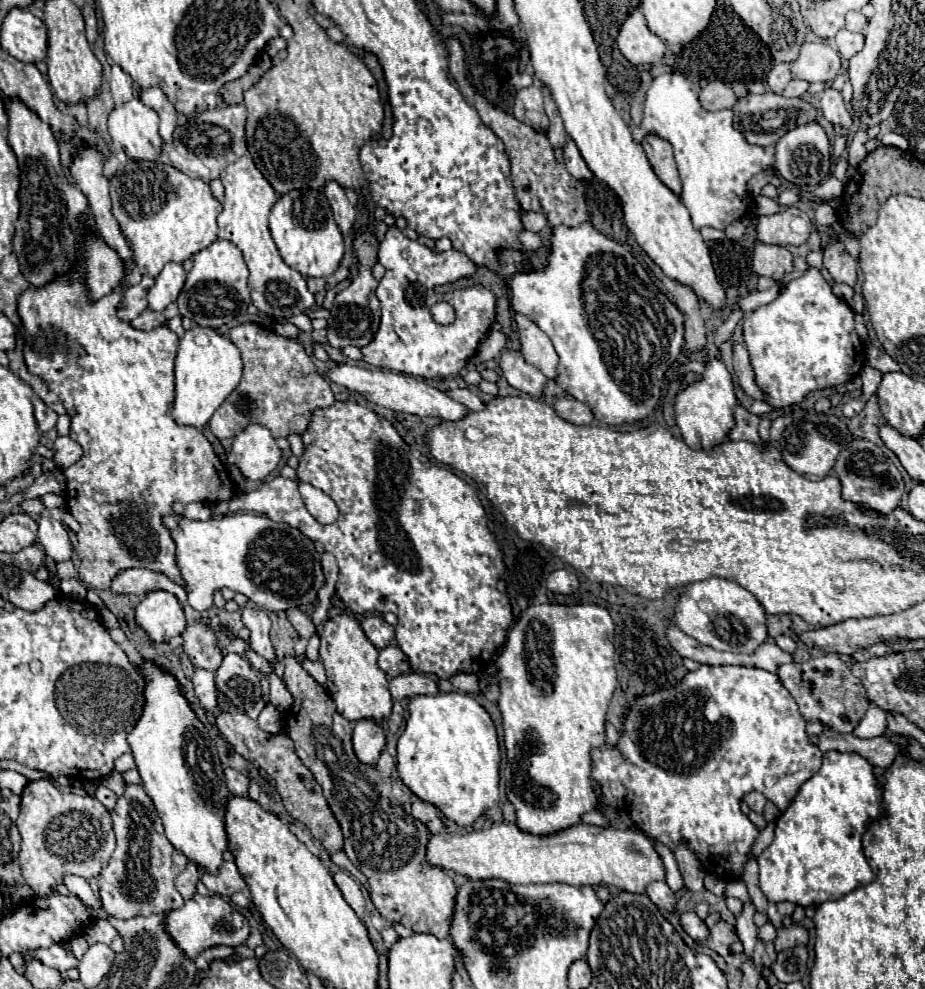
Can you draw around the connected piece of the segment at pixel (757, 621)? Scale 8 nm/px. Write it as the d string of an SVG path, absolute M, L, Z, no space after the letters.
M724 578L690 584L676 604L674 622L684 634L714 650L752 654L768 638L764 606L748 590Z

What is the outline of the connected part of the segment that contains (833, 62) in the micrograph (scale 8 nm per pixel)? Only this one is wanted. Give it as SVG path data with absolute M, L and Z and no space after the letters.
M822 40L806 42L796 62L792 62L794 78L808 82L830 82L840 72L840 54Z

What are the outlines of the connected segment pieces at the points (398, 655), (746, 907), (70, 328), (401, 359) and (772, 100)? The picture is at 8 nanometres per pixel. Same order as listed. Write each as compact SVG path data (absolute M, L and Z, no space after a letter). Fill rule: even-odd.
M390 644L384 650L380 650L378 666L386 672L388 678L394 678L394 676L410 672L410 662L408 662L406 654L396 644Z
M752 902L745 903L743 905L743 912L735 925L739 939L743 944L744 952L748 954L748 958L752 958L757 943L758 928L754 923L755 912L756 908Z
M74 272L72 276L62 276L50 284L46 284L44 288L30 288L26 290L20 298L18 298L18 314L22 318L24 324L24 358L26 358L26 366L32 374L40 376L48 388L60 396L60 402L64 404L64 408L68 408L68 414L74 414L72 418L72 426L70 426L70 436L84 448L82 458L72 464L70 468L64 470L66 480L68 480L68 490L66 490L66 502L68 502L68 510L70 514L78 520L80 524L80 532L78 536L78 550L76 554L80 556L80 568L78 574L80 578L98 590L108 590L112 578L128 568L148 568L160 574L166 574L170 580L174 580L176 584L184 586L180 568L176 566L176 544L170 538L168 528L162 524L162 518L168 514L174 514L172 504L174 502L182 502L182 504L190 504L190 502L222 502L222 500L230 500L234 496L234 484L230 480L230 474L224 472L226 466L220 462L220 458L214 454L212 444L206 440L206 436L194 428L194 426L182 426L178 424L170 414L172 414L172 402L174 402L174 358L176 358L176 350L178 350L178 336L168 328L168 326L158 326L150 332L142 332L132 328L128 322L116 320L116 304L120 304L120 292L122 288L114 288L112 294L104 296L104 300L98 300L96 304L88 302L88 292L86 292L86 284L82 280L82 276L78 272Z
M390 226L380 242L378 262L386 270L376 288L376 296L384 306L384 315L376 338L372 344L362 348L364 362L415 377L456 376L466 366L466 360L476 354L478 344L496 320L494 294L476 282L462 286L462 280L474 276L476 264L456 250L436 254L416 240L406 238L396 226ZM442 300L452 304L456 312L454 322L448 326L436 324L430 316L430 304Z
M770 90L766 94L748 94L740 98L736 108L732 110L736 116L736 128L744 132L750 144L760 144L760 146L776 144L790 128L816 120L816 108L810 102L802 98L786 98ZM770 110L796 110L796 120L786 120L778 130L772 128L766 130L762 128L762 116Z

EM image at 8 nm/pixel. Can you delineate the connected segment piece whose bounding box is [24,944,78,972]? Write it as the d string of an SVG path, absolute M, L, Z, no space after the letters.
M54 944L52 948L38 948L38 950L24 952L24 954L34 956L40 962L44 962L46 966L52 966L60 972L66 972L66 970L78 966L78 958L74 958L74 954L70 950L66 950L64 946L60 946L60 944Z

